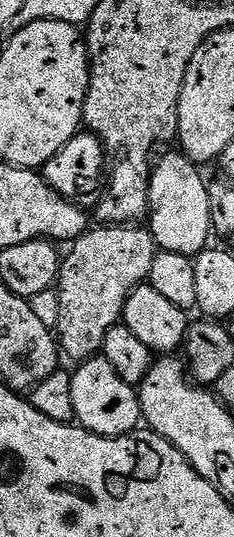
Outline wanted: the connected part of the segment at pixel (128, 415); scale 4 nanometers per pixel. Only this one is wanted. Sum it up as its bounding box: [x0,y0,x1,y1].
[72,354,143,436]

